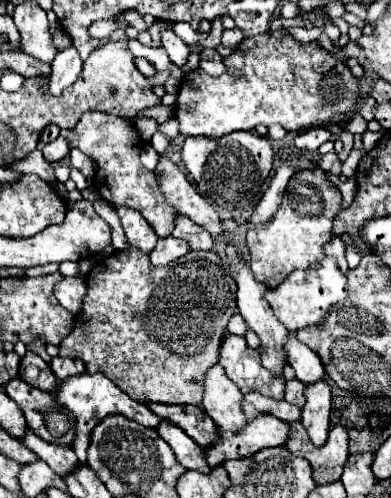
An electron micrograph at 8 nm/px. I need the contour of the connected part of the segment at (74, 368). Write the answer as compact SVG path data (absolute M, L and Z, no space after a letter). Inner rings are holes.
M53 357L51 359L51 371L57 379L67 379L71 375L79 375L85 371L83 361L71 359L71 357Z

